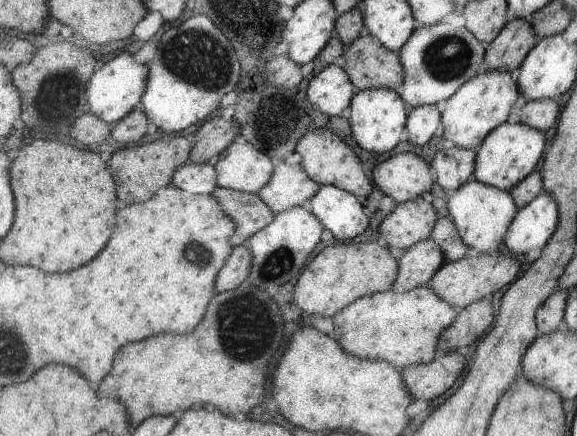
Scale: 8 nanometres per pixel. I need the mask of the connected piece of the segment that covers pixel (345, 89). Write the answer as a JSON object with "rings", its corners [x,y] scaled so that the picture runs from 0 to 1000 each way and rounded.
{"rings":[[[589,144],[542,170],[536,193],[536,229],[570,266],[591,266],[617,216],[615,197]]]}

